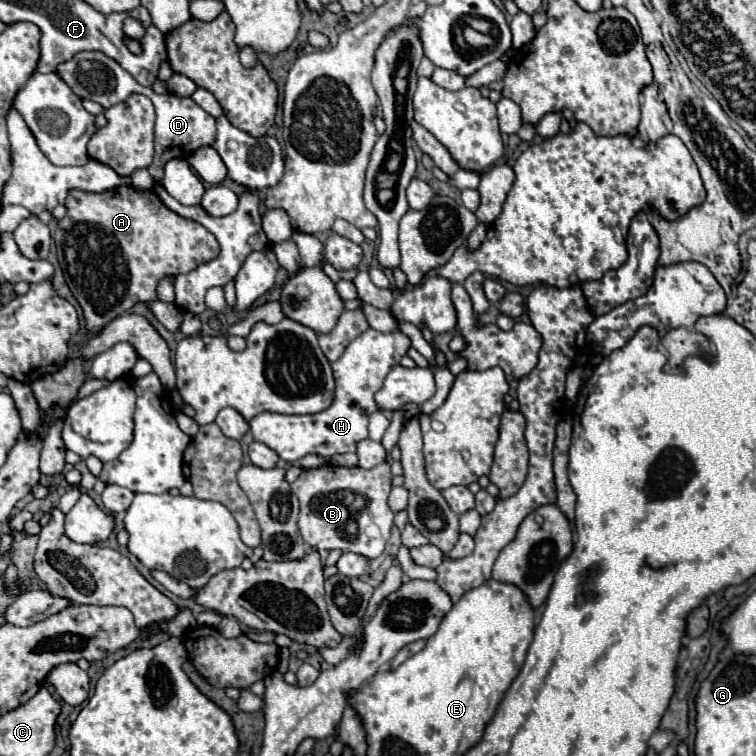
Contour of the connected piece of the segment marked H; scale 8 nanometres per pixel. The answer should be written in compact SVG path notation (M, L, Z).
M374 329L364 331L358 339L354 339L348 345L344 355L332 363L334 379L336 379L336 397L326 411L314 415L260 413L250 421L250 431L254 439L266 443L270 449L274 449L280 455L280 459L288 463L294 463L308 453L316 453L326 459L336 453L354 453L356 443L368 437L370 413L378 409L374 401L374 393L380 389L392 365L396 365L406 355L408 349L410 349L410 339L402 331L392 331L392 333L378 333Z

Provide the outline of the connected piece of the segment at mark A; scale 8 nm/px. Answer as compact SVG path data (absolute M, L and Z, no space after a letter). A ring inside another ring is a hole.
M132 185L104 193L72 189L64 207L66 215L54 233L58 263L84 311L90 333L98 333L134 303L154 301L156 283L164 275L188 273L220 251L208 229L170 211L152 189L138 191Z

